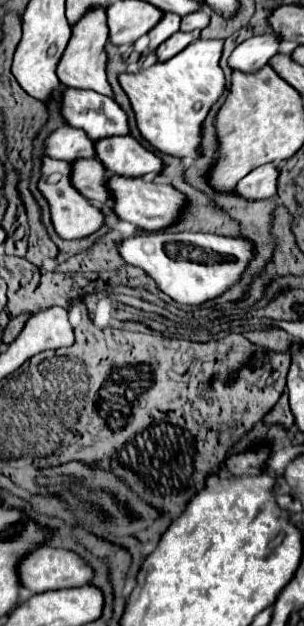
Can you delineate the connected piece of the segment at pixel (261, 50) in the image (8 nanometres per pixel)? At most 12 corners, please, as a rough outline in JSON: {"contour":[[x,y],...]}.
{"contour":[[274,32],[252,36],[234,48],[228,66],[258,72],[280,50]]}

